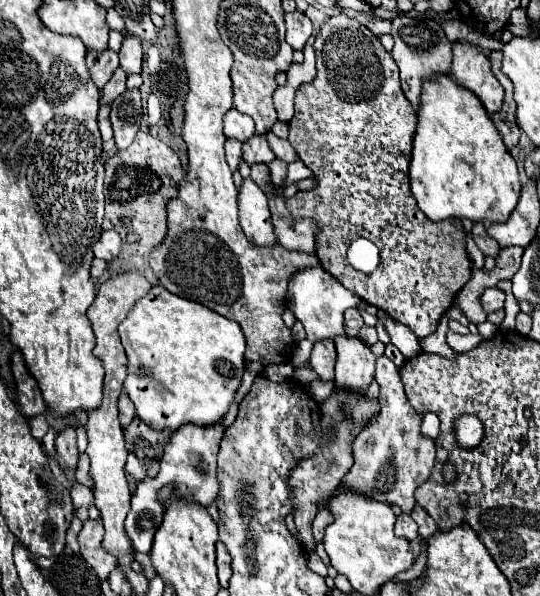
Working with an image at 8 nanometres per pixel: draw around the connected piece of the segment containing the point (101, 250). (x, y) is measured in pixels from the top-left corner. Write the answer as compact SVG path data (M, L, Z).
M106 230L102 232L100 240L94 244L94 256L102 260L114 260L122 250L122 238L116 234L116 230Z

